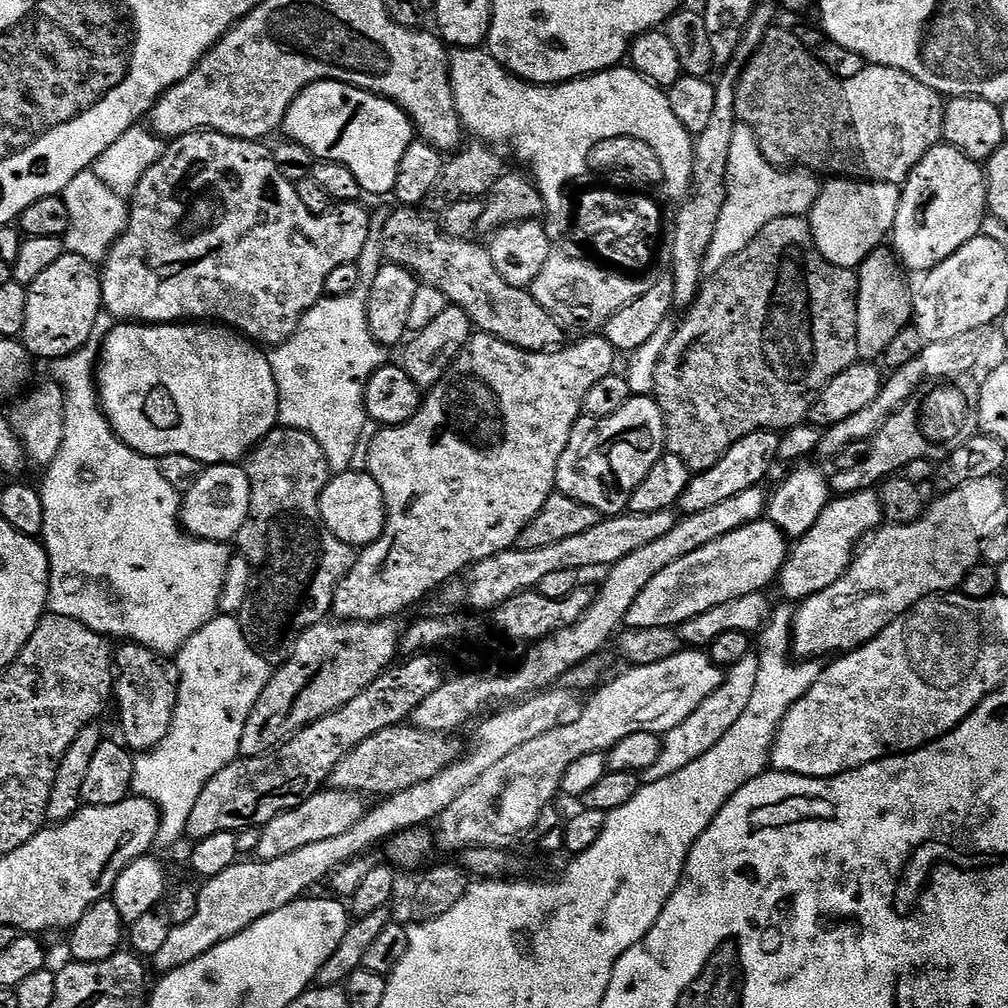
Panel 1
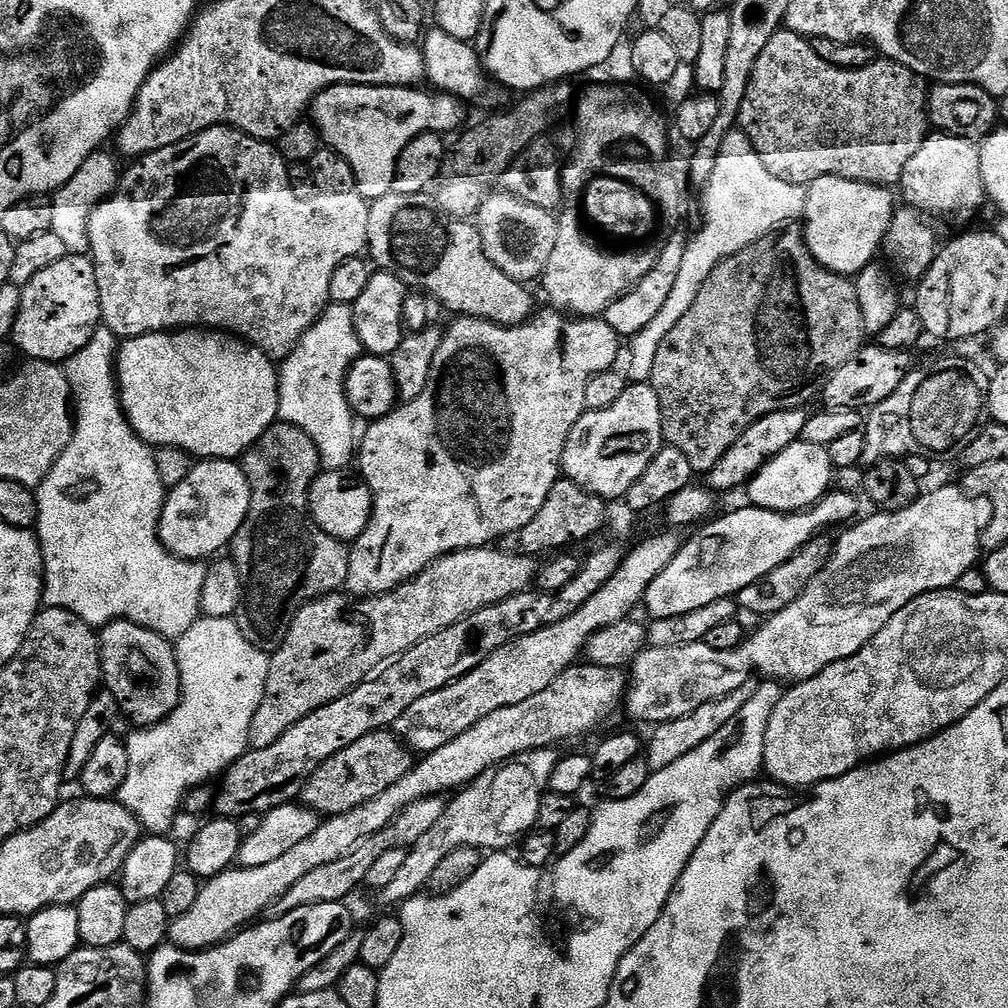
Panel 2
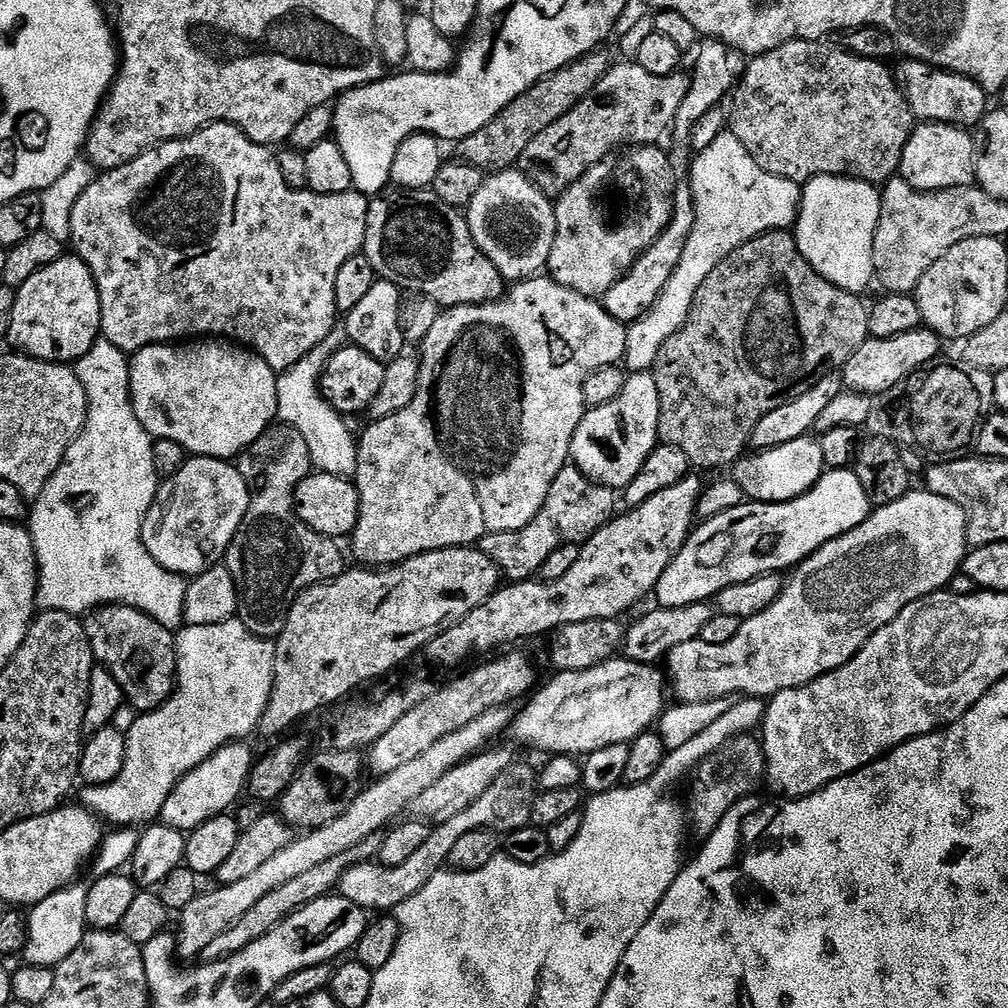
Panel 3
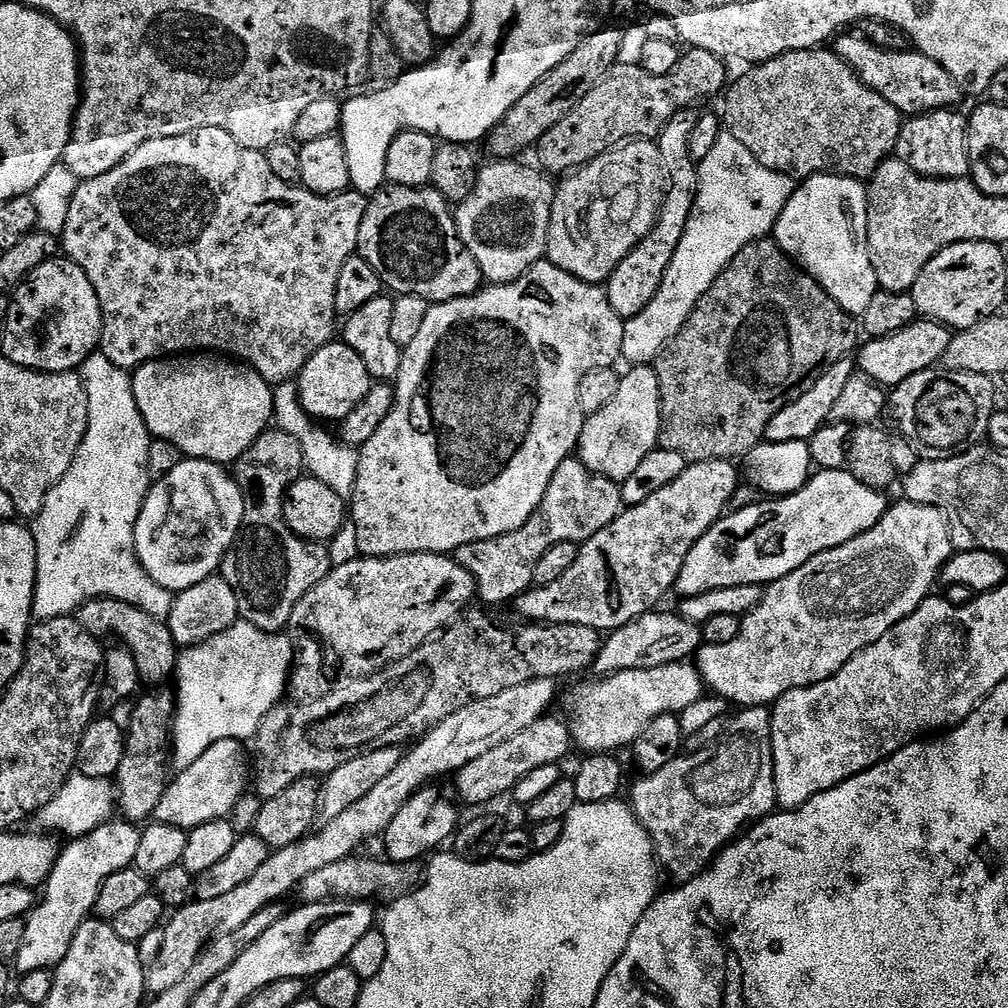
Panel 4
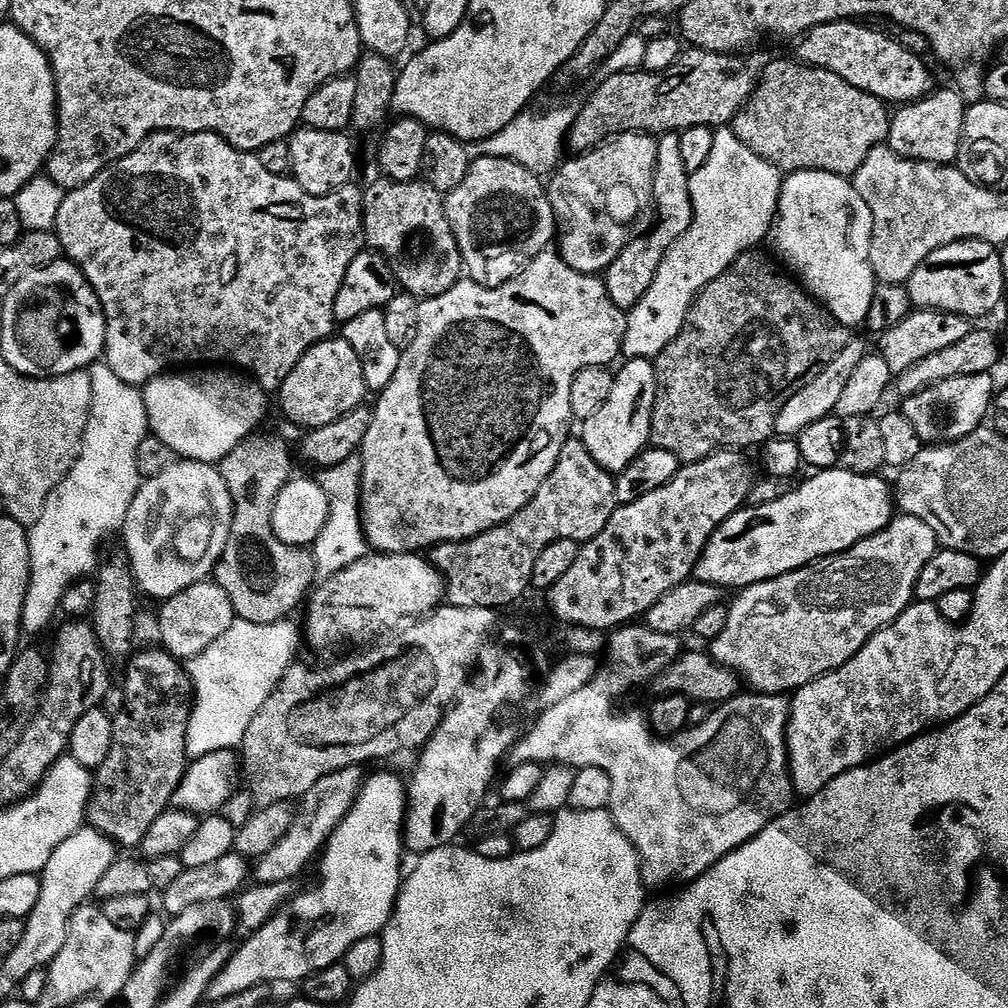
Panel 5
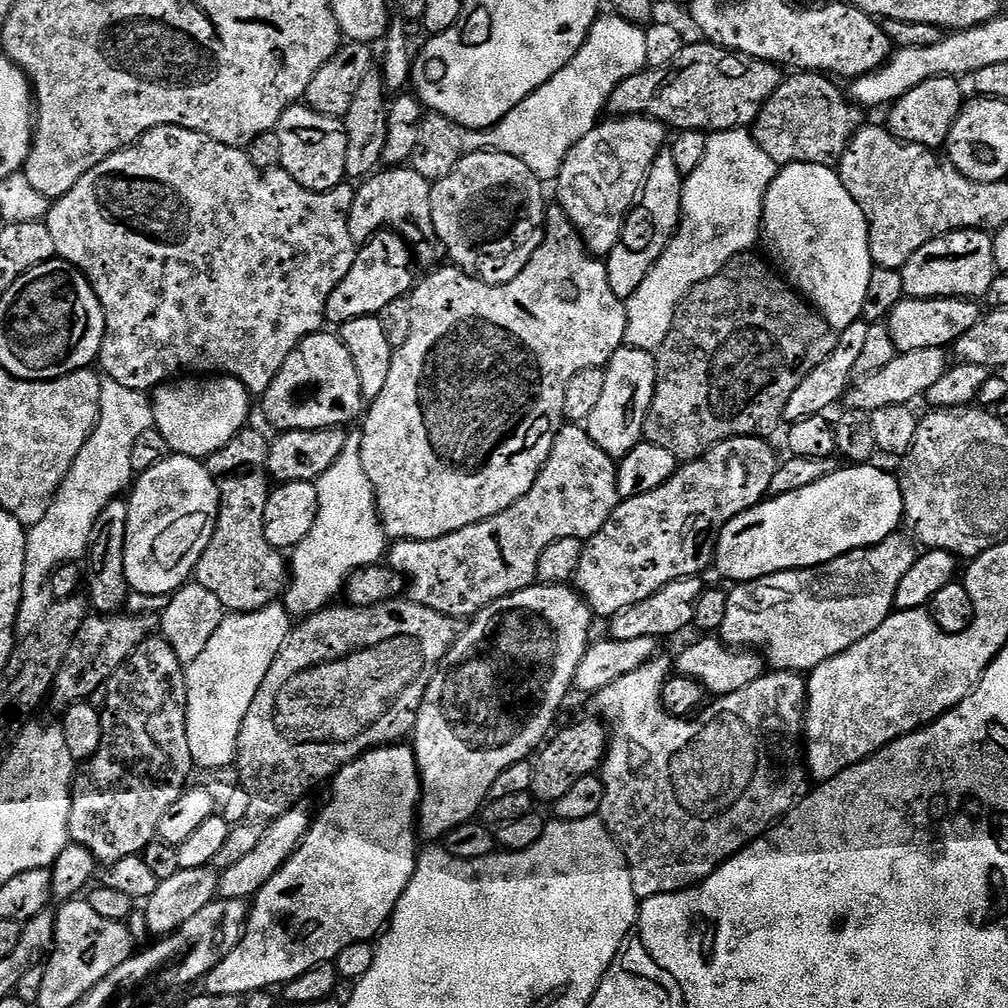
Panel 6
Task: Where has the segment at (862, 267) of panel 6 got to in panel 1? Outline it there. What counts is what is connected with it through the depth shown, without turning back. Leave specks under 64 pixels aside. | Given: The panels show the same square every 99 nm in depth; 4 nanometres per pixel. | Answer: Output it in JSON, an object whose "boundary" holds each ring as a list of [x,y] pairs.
{"boundary":[[[832,178],[821,187],[810,213],[812,233],[821,254],[843,268],[859,269],[861,262],[889,239],[898,214],[900,188],[864,178]]]}

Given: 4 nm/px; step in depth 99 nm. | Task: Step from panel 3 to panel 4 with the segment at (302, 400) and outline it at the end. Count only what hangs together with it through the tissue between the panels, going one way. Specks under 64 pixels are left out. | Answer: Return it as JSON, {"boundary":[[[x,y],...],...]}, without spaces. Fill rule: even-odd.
{"boundary":[[[295,383],[275,385],[272,393],[274,398],[274,424],[277,429],[286,434],[294,436],[302,446],[305,469],[310,473],[311,479],[326,482],[332,490],[339,496],[351,497],[356,479],[358,478],[358,462],[360,454],[357,449],[351,448],[343,440],[332,436],[328,432],[323,432],[321,425],[308,415],[308,411],[300,405],[300,394]],[[312,471],[312,472],[311,472]]]}

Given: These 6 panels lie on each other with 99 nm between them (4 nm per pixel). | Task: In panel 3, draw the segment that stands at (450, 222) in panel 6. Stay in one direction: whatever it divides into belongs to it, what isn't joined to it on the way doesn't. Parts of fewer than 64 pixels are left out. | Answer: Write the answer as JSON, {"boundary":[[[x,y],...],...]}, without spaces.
{"boundary":[[[519,170],[485,175],[478,194],[468,204],[466,219],[474,242],[508,282],[519,282],[543,273],[556,237],[553,201]]]}

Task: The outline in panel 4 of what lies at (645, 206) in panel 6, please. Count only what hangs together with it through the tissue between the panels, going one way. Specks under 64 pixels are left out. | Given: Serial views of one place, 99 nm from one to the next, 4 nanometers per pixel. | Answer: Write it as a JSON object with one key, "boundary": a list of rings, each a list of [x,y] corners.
{"boundary":[[[685,110],[674,114],[674,118],[665,126],[658,137],[666,161],[666,195],[664,206],[660,210],[660,221],[656,229],[648,235],[634,251],[613,270],[606,281],[606,291],[610,306],[622,317],[631,318],[642,314],[646,306],[658,294],[658,286],[662,286],[662,278],[674,258],[674,250],[678,250],[678,242],[682,242],[682,234],[686,230],[692,209],[696,207],[696,185],[698,168],[688,157],[688,139],[692,133],[694,116]]]}

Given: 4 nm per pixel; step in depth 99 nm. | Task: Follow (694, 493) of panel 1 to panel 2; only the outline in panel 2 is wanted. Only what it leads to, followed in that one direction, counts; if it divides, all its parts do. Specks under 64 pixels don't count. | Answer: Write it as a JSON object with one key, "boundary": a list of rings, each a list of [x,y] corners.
{"boundary":[[[803,407],[758,418],[758,422],[754,422],[754,426],[750,426],[750,430],[746,430],[746,434],[742,434],[742,438],[738,438],[738,442],[734,442],[734,446],[730,446],[730,450],[726,450],[726,454],[722,454],[722,458],[718,458],[718,462],[706,473],[707,487],[717,494],[728,492],[731,488],[743,489],[771,459],[803,437],[809,415],[809,409]]]}

